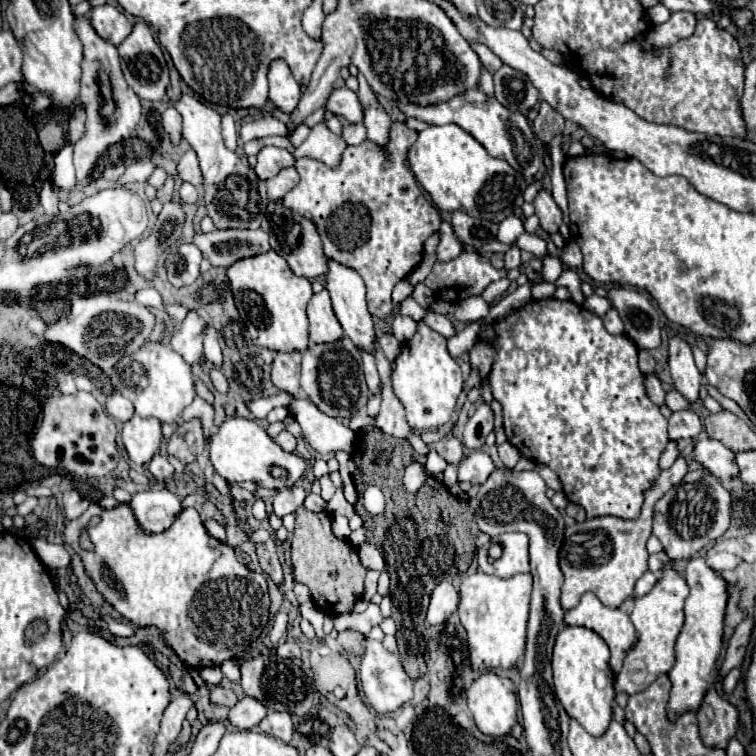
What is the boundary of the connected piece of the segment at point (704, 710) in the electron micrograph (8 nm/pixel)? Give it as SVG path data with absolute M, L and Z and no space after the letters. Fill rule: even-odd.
M708 690L698 710L700 738L708 748L726 750L738 728L738 710L722 700L716 690Z

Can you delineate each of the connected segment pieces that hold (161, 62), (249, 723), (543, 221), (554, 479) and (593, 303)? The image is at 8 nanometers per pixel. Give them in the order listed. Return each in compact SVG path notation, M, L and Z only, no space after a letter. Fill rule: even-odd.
M138 20L134 24L134 30L118 46L118 52L120 52L120 58L122 58L124 78L126 78L128 86L138 94L138 98L150 100L150 102L162 100L166 96L168 86L170 86L168 66L166 66L166 60L164 60L164 54L162 54L160 46L156 44L156 40L154 40L154 36L152 36L152 32L150 32L150 28L148 28L148 24L144 20Z
M246 696L234 708L230 708L228 722L236 730L252 730L254 726L260 724L260 720L266 716L266 712L268 710L258 700L252 700L250 696Z
M540 190L534 198L534 208L536 208L536 216L540 218L540 226L548 232L548 234L556 234L560 224L562 224L562 210L558 208L558 204L554 202L552 194L548 190Z
M538 464L538 466L536 466L536 470L538 470L538 474L544 478L544 482L546 482L546 486L548 486L548 488L552 488L552 490L556 490L556 492L560 492L560 490L562 490L562 484L560 484L558 476L556 476L548 466Z
M592 294L588 298L585 299L583 303L583 307L586 309L594 312L600 317L604 317L606 312L612 308L612 304L610 304L610 301L606 297L599 297L596 294Z

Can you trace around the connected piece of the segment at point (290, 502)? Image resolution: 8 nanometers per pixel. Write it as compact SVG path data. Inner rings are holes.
M292 486L292 488L286 488L284 492L278 492L274 498L274 514L278 518L284 518L286 514L290 514L298 506L302 506L304 498L306 498L306 492L300 486Z

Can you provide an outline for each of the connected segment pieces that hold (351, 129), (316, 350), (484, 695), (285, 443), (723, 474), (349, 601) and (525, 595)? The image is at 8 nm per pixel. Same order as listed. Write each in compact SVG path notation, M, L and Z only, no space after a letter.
M350 124L350 126L344 126L342 138L344 138L348 144L360 144L360 142L366 140L366 126L364 126L364 124Z
M342 338L336 344L310 344L302 356L300 386L308 400L314 402L320 412L332 418L352 418L356 412L366 408L370 398L360 352L348 338Z
M486 672L472 682L468 688L468 706L478 730L486 736L506 736L518 722L514 684L494 672Z
M280 432L276 438L274 438L274 442L282 448L282 450L286 450L286 452L294 452L296 450L296 438L290 434L290 432Z
M712 438L698 440L692 450L692 460L720 480L730 480L736 476L734 452L730 452L718 440L712 440Z
M304 506L296 510L296 530L292 534L292 566L294 580L308 586L314 604L326 614L350 614L356 600L364 592L366 568L360 564L356 550L346 542L338 540L330 528L328 512L310 512Z
M478 570L476 574L464 578L460 586L458 616L468 634L468 652L472 670L476 672L496 670L496 668L508 670L518 664L518 660L526 650L530 592L532 592L530 574L520 574L508 580L500 580L498 576L488 576Z

